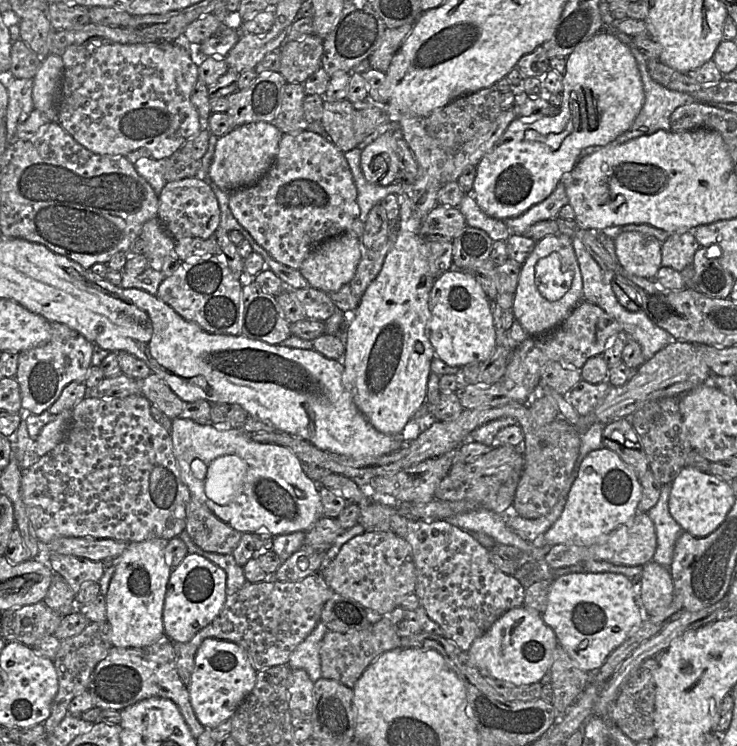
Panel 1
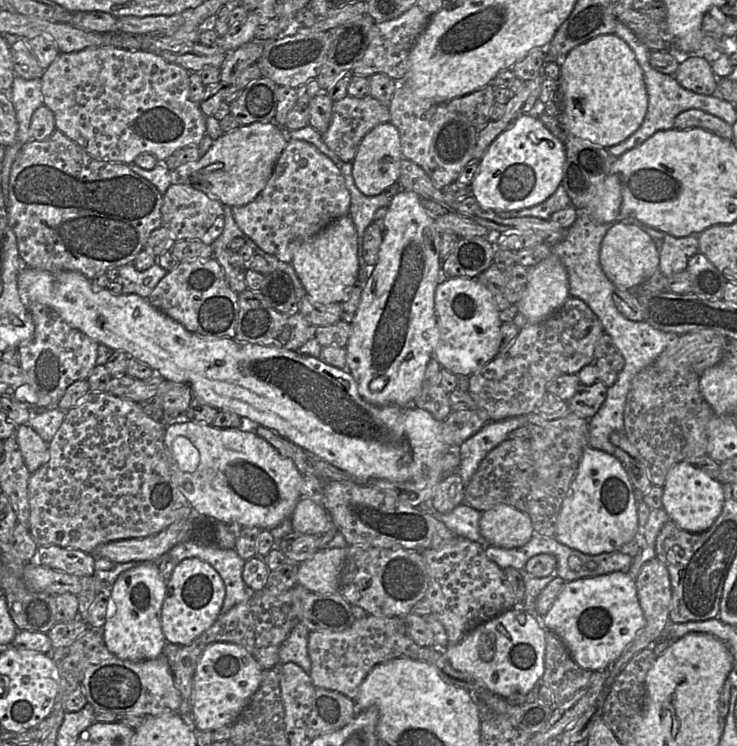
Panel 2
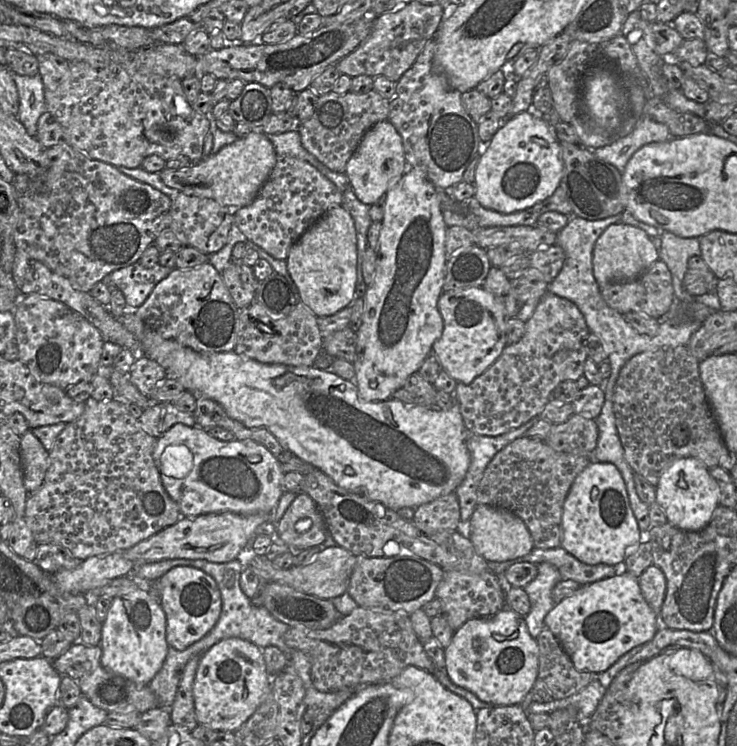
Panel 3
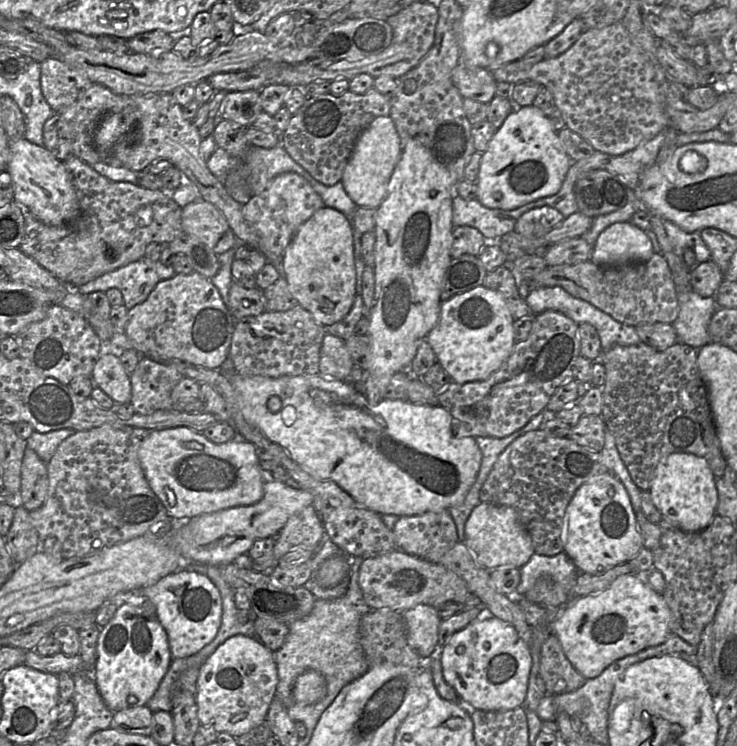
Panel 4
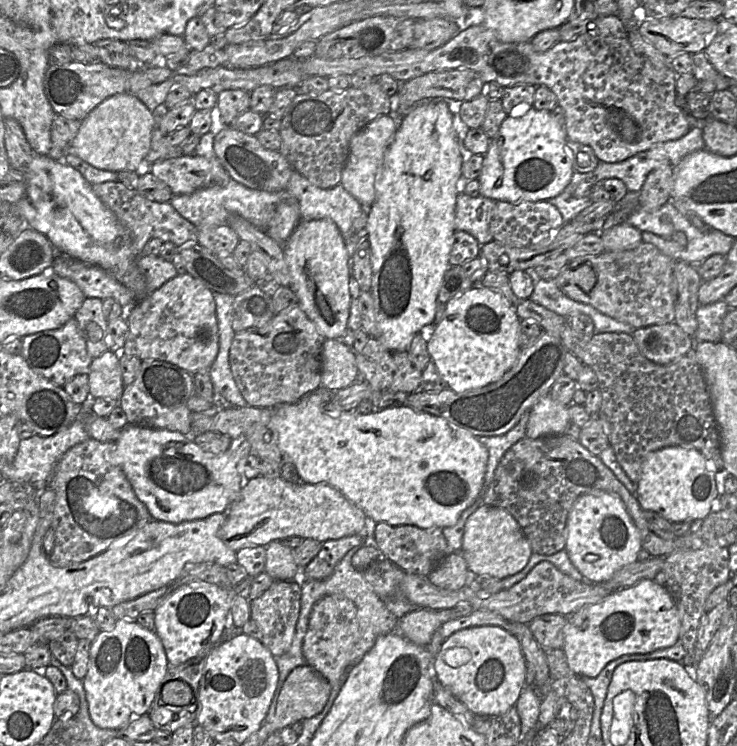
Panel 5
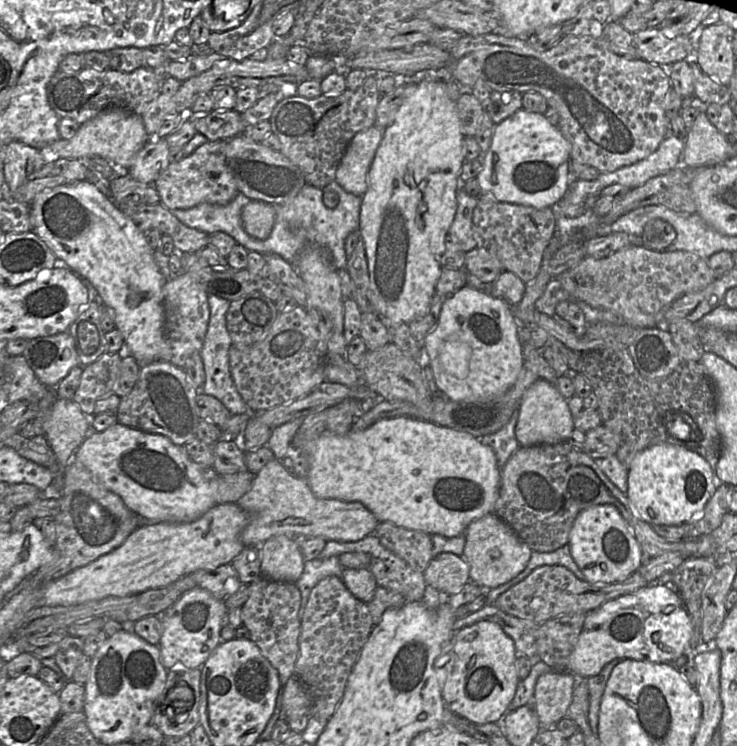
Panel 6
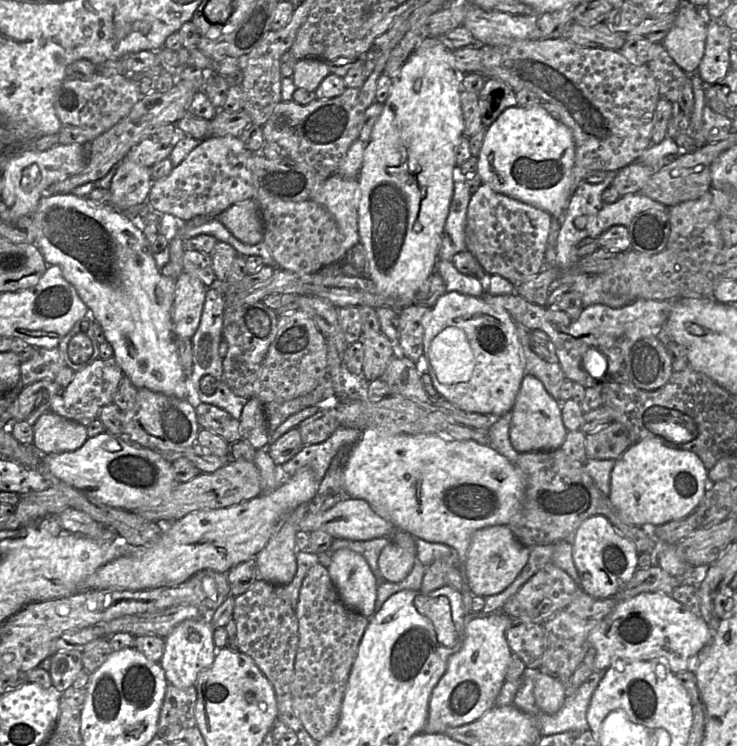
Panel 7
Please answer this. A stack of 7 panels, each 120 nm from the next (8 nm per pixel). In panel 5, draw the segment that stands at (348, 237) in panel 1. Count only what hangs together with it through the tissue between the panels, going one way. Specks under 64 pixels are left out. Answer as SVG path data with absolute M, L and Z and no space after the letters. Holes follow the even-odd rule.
M328 218L301 221L283 250L298 306L325 339L341 339L347 327L352 296L349 256L339 228Z

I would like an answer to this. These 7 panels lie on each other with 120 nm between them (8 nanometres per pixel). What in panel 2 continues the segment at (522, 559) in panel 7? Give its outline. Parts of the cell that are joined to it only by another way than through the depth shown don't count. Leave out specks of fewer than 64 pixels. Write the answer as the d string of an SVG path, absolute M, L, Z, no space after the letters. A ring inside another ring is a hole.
M496 505L483 511L479 529L488 545L505 549L525 545L534 533L528 515L506 505Z

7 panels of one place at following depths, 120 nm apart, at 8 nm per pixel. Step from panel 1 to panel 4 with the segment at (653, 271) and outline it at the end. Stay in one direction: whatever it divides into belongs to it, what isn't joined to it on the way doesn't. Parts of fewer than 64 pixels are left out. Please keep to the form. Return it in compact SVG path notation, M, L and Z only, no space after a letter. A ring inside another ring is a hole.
M629 222L607 227L598 236L591 260L598 266L615 266L648 261L654 254L646 232Z

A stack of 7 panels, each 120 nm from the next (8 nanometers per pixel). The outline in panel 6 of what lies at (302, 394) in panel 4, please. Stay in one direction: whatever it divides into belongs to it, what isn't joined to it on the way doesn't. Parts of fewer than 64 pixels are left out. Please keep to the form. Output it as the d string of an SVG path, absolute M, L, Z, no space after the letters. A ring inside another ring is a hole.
M397 416L397 417L393 417L393 418L380 419L364 430L361 430L361 431L349 430L347 433L345 433L343 435L332 434L328 431L325 431L325 432L321 433L315 439L310 440L305 445L302 445L301 447L296 447L293 449L301 449L303 451L306 451L307 455L309 456L310 471L309 471L309 475L308 475L306 480L307 480L307 482L310 486L310 489L311 489L311 491L315 497L320 498L320 499L333 498L333 499L339 499L339 500L343 500L343 501L347 501L347 502L360 502L375 515L375 517L377 518L377 520L379 522L390 522L390 523L392 523L398 527L406 528L409 530L421 531L421 532L427 533L429 535L441 535L441 536L444 536L447 538L452 538L452 537L456 537L456 536L465 532L465 542L466 542L466 529L469 526L469 524L472 521L479 519L486 514L494 513L494 506L495 506L495 503L496 503L498 496L499 496L500 481L501 481L501 469L497 465L497 459L496 459L495 452L490 446L484 445L483 443L481 443L478 440L478 438L474 437L473 435L471 435L467 432L458 431L458 430L455 430L452 428L444 427L444 426L437 425L437 424L429 422L429 421L416 419L416 418L413 418L410 416Z

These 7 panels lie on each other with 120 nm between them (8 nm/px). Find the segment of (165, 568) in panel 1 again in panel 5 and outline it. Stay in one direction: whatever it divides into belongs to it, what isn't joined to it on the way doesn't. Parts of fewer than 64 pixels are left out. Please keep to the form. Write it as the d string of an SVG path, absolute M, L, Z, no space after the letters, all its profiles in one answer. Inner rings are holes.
M118 619L113 630L100 631L91 643L89 670L83 679L92 722L102 729L122 729L133 718L148 714L168 668L165 649L158 635L136 620Z

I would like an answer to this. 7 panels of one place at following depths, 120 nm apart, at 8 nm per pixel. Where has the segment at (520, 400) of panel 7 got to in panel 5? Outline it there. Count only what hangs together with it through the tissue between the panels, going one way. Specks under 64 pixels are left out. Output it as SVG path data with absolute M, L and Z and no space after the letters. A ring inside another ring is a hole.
M548 394L529 411L526 437L537 439L545 436L564 435L570 424L568 407L556 402Z

